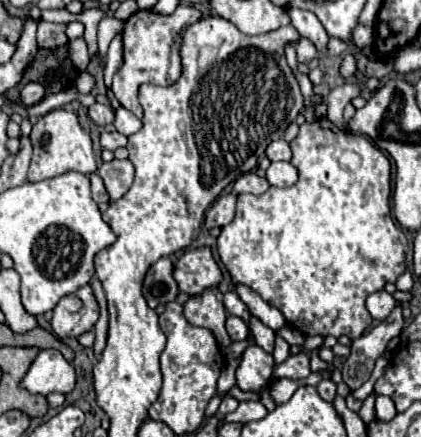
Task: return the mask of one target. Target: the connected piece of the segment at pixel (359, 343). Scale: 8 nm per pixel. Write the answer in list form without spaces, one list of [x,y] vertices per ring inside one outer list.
[[[397,305],[385,321],[351,343],[351,355],[347,357],[341,371],[349,389],[359,389],[369,379],[375,359],[385,351],[387,343],[401,333],[403,323],[401,305]]]

